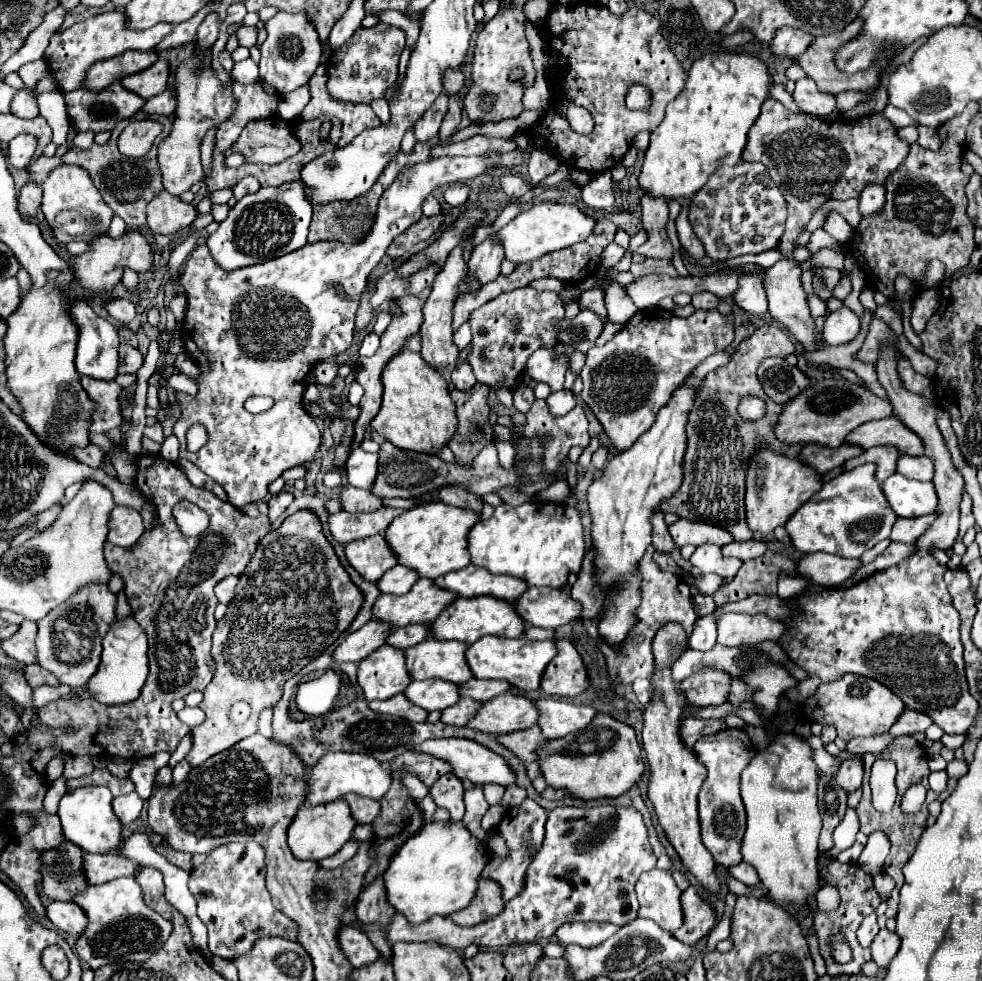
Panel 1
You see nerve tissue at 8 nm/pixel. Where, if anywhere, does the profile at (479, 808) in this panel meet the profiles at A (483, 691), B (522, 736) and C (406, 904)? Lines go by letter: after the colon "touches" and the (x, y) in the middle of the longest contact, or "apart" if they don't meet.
A: apart
B: apart
C: touches (471, 831)

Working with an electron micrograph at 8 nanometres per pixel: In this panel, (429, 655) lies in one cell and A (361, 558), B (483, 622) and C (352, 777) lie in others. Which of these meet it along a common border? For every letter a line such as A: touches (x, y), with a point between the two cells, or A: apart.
A: apart
B: touches (451, 639)
C: apart

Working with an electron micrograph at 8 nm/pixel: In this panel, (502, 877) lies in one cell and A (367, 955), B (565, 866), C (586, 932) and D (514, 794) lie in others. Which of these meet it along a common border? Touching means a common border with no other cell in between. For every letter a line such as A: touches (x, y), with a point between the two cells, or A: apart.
A: apart
B: touches (531, 860)
C: apart
D: touches (518, 806)

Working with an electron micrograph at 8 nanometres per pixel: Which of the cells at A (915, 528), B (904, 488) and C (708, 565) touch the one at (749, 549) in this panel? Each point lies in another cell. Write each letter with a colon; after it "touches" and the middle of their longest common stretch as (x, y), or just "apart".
A: apart
B: apart
C: touches (730, 556)

